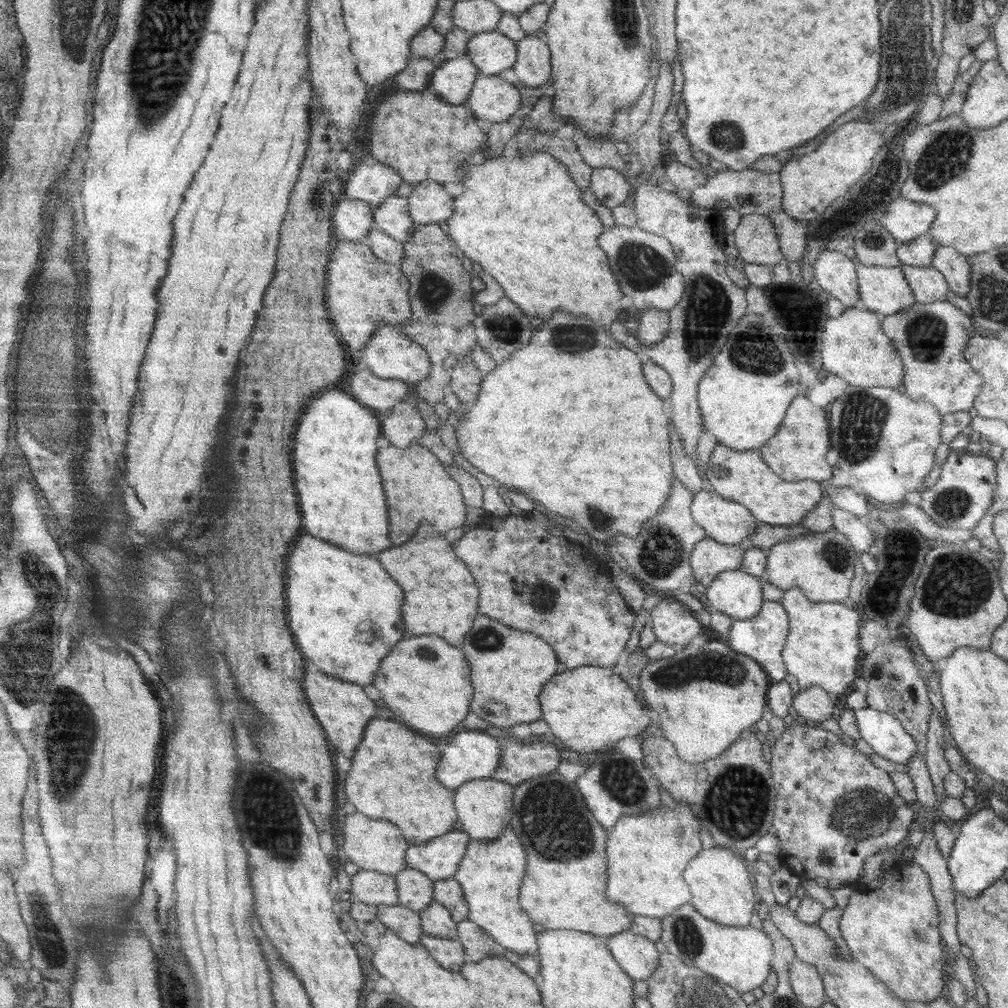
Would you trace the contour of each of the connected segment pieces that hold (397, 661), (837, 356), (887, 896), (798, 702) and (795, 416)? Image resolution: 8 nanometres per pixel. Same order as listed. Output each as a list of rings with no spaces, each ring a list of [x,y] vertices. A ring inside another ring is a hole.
[[[437,634],[413,635],[400,641],[384,659],[384,670],[378,671],[374,682],[380,692],[384,692],[387,713],[400,714],[408,726],[418,728],[426,735],[452,734],[462,722],[466,722],[474,702],[472,666],[466,656],[463,648],[452,646]]]
[[[861,306],[846,308],[837,317],[828,317],[828,322],[824,326],[824,338],[822,338],[824,368],[844,378],[850,386],[865,389],[866,386],[898,388],[904,378],[903,362],[898,351],[884,334],[881,321],[881,316]]]
[[[902,860],[879,877],[856,884],[839,922],[841,935],[854,961],[862,963],[902,1001],[928,1004],[946,990],[945,947],[939,931],[939,912],[928,875],[910,860]]]
[[[817,685],[793,696],[793,707],[806,721],[814,720],[819,723],[830,719],[832,712],[836,710],[834,697]]]
[[[796,396],[789,404],[778,432],[768,440],[768,446],[760,450],[768,458],[768,466],[788,482],[813,480],[819,483],[828,482],[833,475],[833,466],[826,461],[826,452],[831,448],[828,418],[826,412],[814,406],[808,398]]]

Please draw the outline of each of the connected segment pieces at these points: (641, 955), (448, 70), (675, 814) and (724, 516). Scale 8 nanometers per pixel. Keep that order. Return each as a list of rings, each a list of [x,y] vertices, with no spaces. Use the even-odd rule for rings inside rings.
[[[626,931],[610,937],[609,945],[619,963],[635,980],[648,981],[661,967],[661,953],[647,936]]]
[[[469,55],[437,61],[430,88],[446,102],[465,105],[472,97],[480,75],[482,72]]]
[[[680,804],[678,810],[662,808],[656,812],[653,810],[648,814],[642,814],[638,818],[636,816],[622,818],[620,826],[616,826],[616,830],[612,832],[612,842],[608,846],[608,856],[612,858],[608,898],[614,902],[622,902],[636,915],[663,919],[678,912],[678,908],[682,908],[684,904],[690,904],[694,894],[684,878],[684,872],[688,864],[704,850],[700,832],[702,824],[686,804]]]
[[[711,487],[696,494],[693,513],[707,536],[724,545],[747,545],[760,524],[743,503],[716,494]]]

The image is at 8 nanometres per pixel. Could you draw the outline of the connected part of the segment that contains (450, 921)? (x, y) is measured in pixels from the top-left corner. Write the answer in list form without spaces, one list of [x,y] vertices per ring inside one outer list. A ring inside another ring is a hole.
[[[435,900],[421,912],[421,917],[426,934],[454,940],[460,938],[459,922],[443,902]]]

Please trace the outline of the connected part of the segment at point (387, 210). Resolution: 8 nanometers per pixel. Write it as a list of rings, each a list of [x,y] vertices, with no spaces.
[[[391,197],[375,213],[377,228],[384,230],[400,242],[406,243],[412,240],[415,234],[415,220],[408,198]]]

